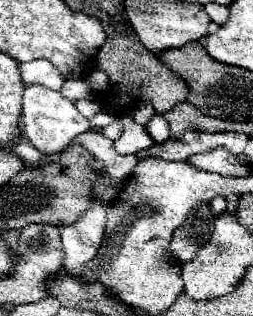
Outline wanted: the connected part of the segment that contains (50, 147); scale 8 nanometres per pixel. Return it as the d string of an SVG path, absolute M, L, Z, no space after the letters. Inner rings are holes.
M25 86L25 94L23 94L23 134L31 140L31 144L45 158L67 150L71 146L71 142L75 140L75 136L89 132L95 126L103 128L118 118L115 114L101 110L91 120L87 120L77 112L75 104L69 102L67 98L63 98L59 92L43 90L41 86Z

